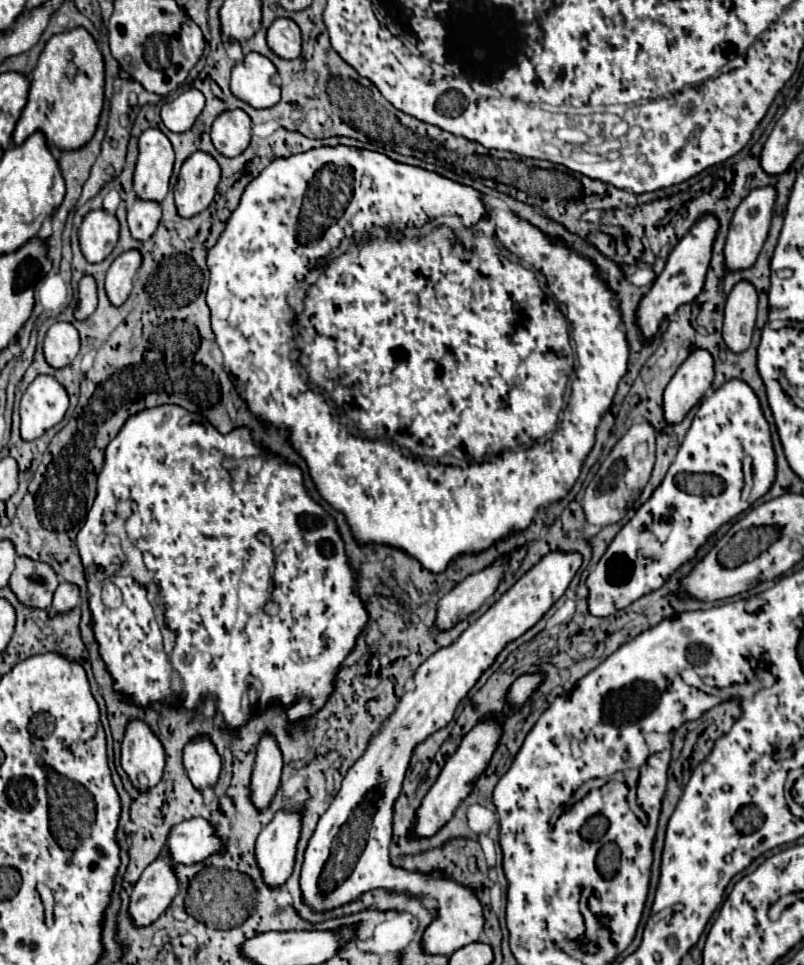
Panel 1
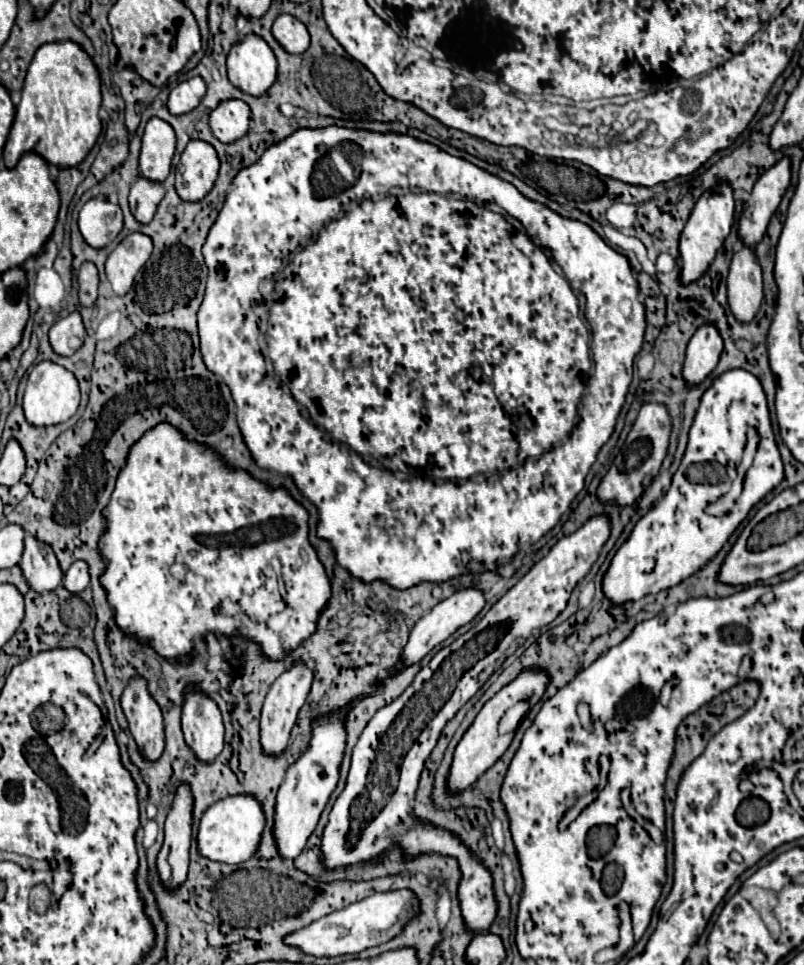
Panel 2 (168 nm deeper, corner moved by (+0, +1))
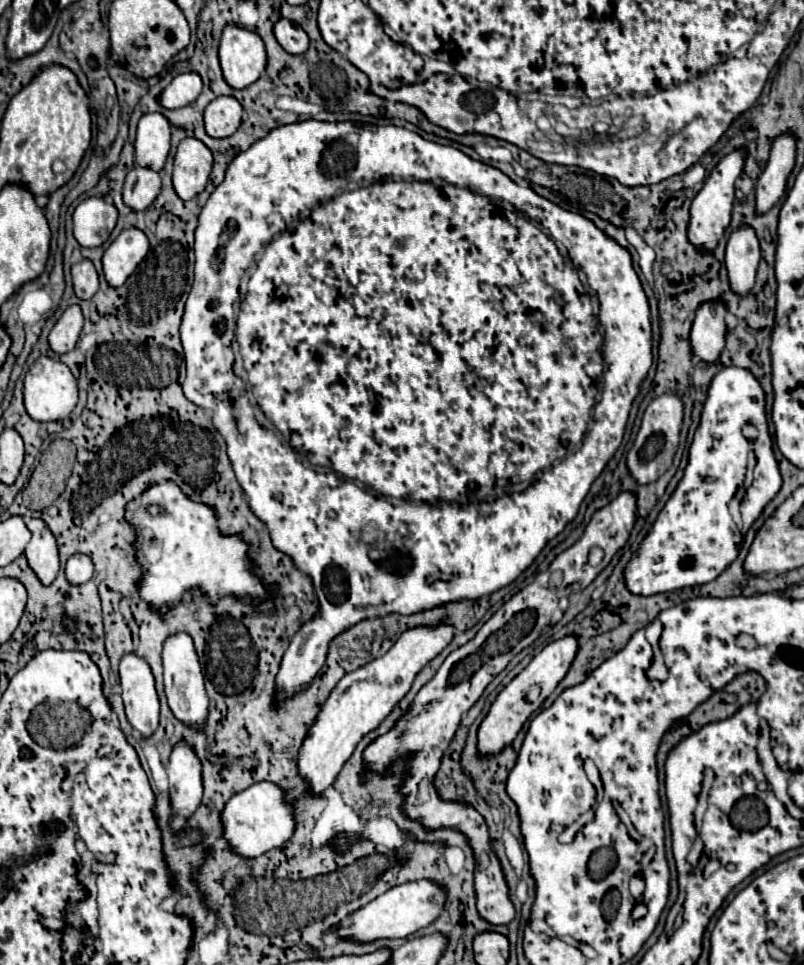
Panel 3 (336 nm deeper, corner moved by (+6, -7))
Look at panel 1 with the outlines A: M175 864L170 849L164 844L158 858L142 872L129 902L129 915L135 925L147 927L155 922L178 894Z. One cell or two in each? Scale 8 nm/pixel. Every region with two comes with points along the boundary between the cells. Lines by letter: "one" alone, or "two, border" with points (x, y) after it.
A: one

